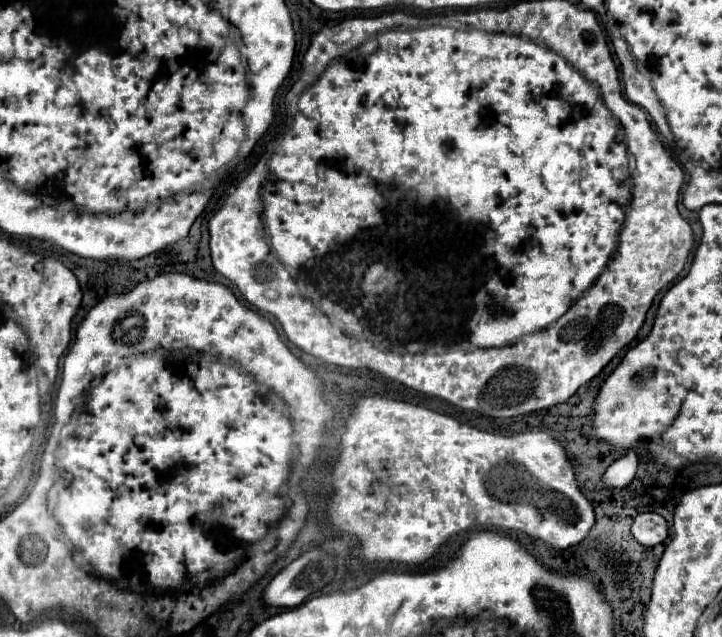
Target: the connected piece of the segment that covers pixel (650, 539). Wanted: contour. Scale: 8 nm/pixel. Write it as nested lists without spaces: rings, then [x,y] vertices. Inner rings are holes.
[[[640,513],[632,523],[632,535],[640,545],[654,547],[666,541],[668,523],[658,513]]]

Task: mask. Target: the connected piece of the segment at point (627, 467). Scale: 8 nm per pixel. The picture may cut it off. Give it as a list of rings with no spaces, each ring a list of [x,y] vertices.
[[[626,451],[622,457],[618,457],[604,473],[604,483],[608,487],[626,487],[634,475],[636,475],[636,469],[638,469],[638,463],[640,463],[640,457],[636,451]]]

